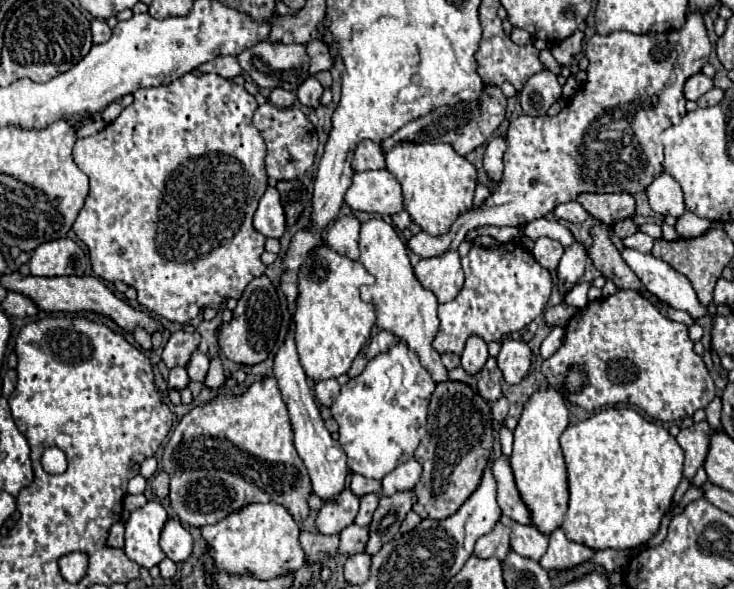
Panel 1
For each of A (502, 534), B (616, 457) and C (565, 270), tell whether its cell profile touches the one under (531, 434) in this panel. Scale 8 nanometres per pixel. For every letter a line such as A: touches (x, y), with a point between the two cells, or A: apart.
A: apart
B: touches (566, 473)
C: apart

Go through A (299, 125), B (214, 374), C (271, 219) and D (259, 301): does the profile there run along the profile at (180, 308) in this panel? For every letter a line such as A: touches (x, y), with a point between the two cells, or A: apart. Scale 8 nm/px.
A: touches (264, 143)
B: apart
C: touches (255, 211)
D: touches (249, 282)

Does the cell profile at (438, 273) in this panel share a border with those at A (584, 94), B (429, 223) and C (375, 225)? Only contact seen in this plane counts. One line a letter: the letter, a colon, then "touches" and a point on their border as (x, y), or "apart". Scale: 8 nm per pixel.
A: touches (441, 255)
B: apart
C: touches (423, 286)

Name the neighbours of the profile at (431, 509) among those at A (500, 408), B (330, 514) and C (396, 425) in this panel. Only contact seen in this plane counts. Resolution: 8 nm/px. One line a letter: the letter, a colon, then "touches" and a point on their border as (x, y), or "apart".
A: touches (490, 412)
B: apart
C: touches (426, 420)

